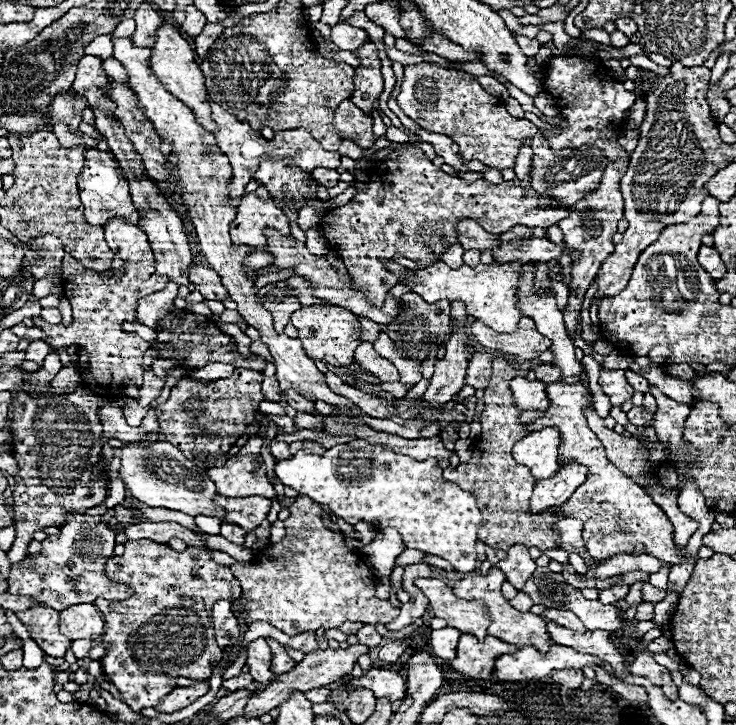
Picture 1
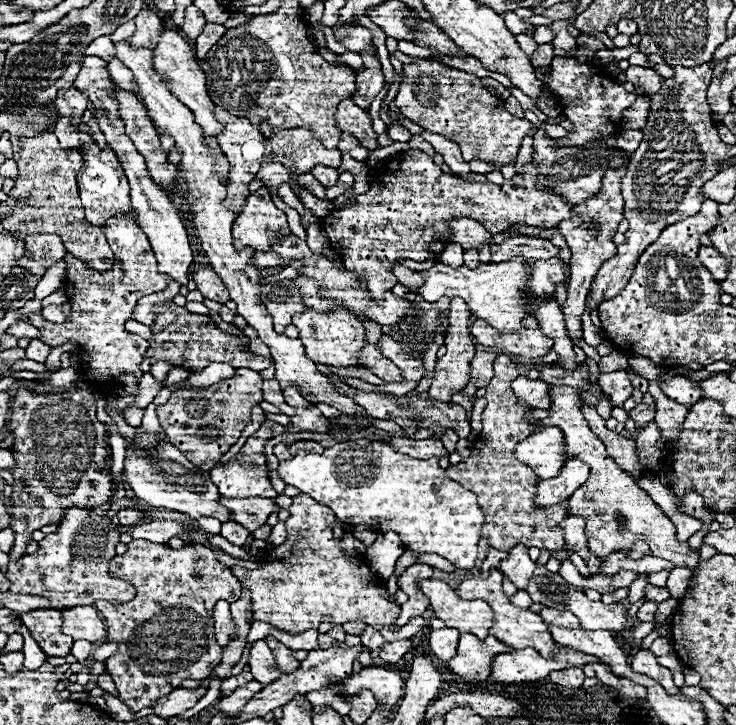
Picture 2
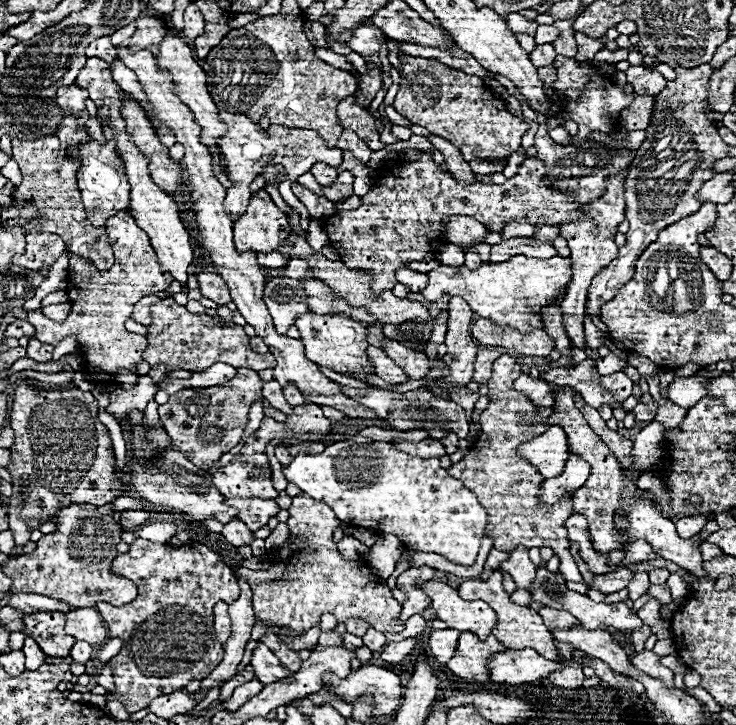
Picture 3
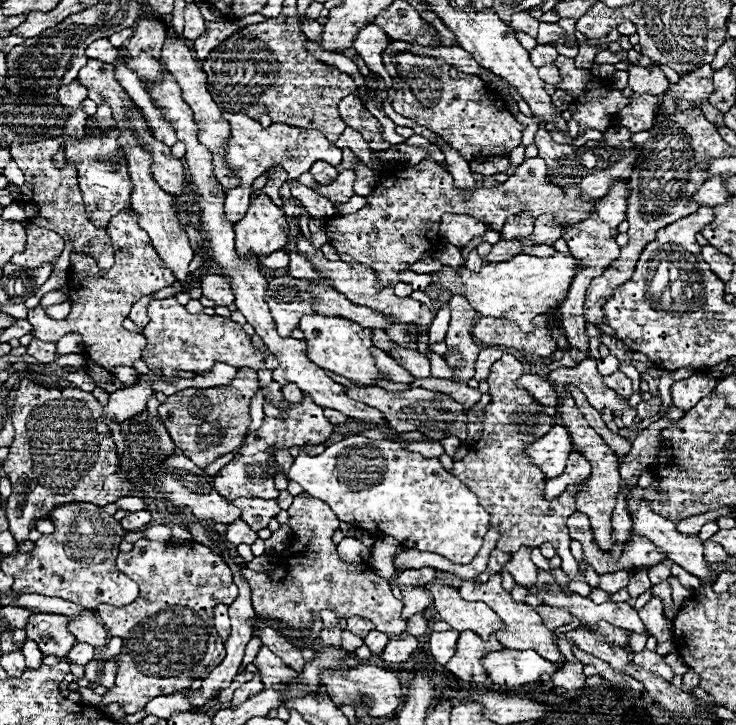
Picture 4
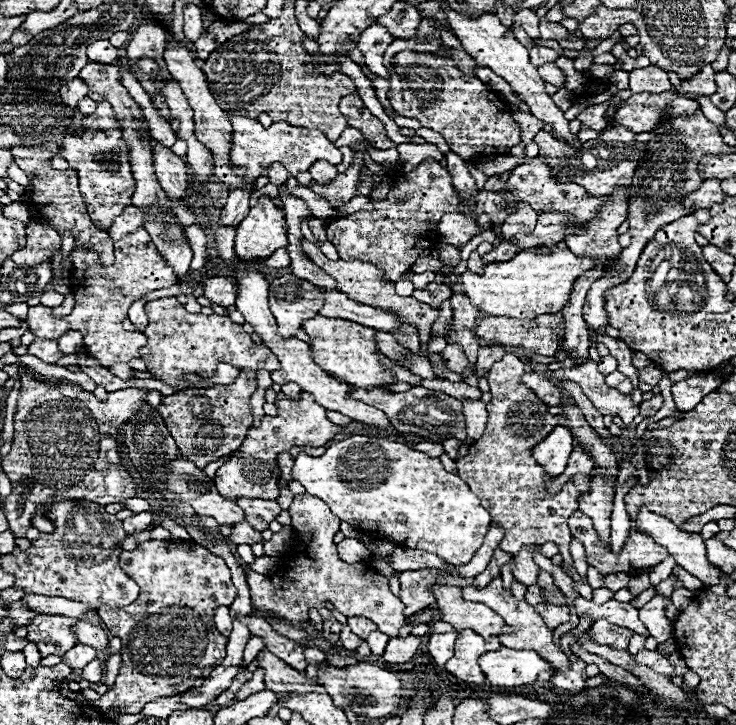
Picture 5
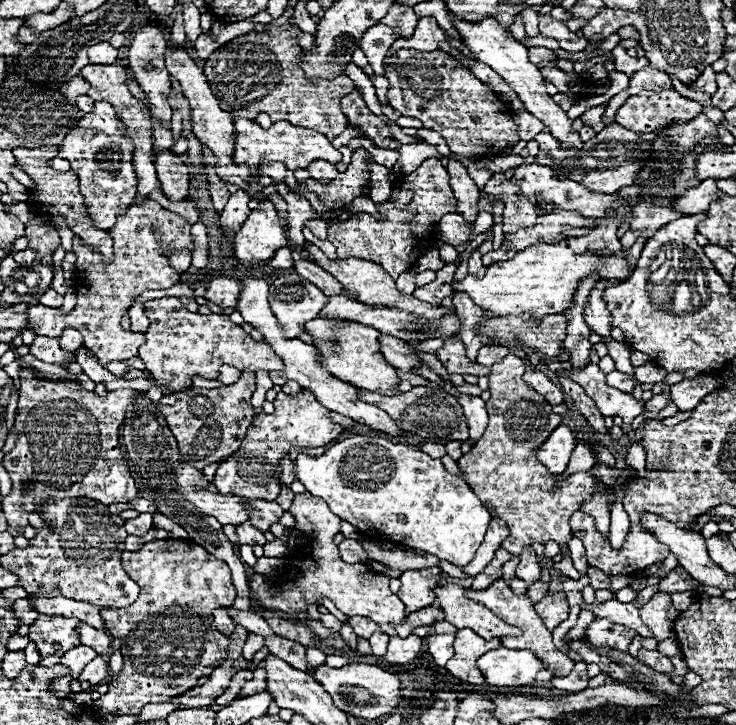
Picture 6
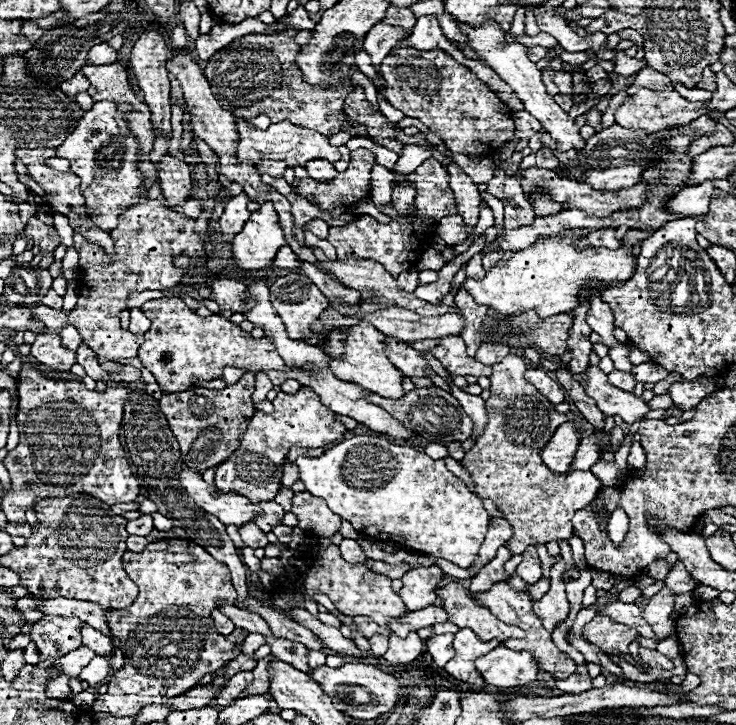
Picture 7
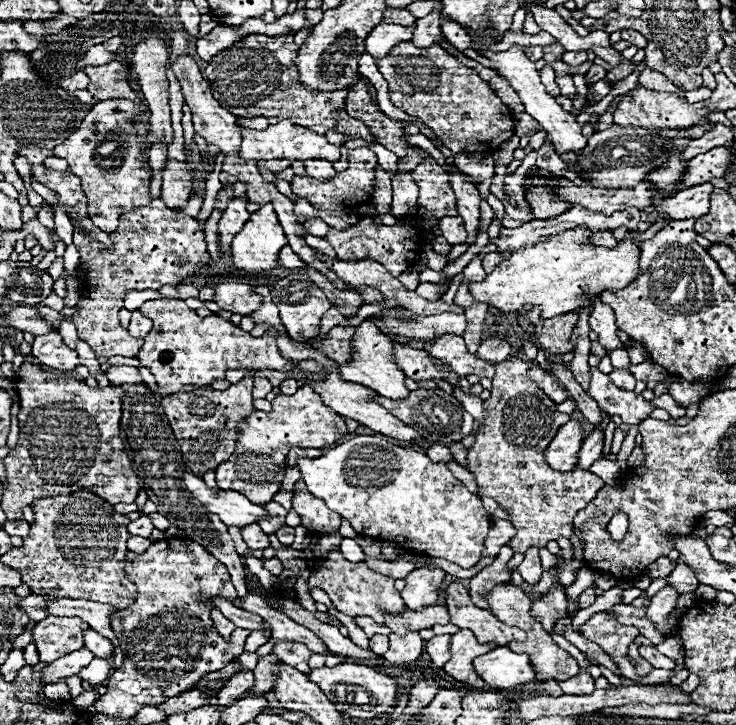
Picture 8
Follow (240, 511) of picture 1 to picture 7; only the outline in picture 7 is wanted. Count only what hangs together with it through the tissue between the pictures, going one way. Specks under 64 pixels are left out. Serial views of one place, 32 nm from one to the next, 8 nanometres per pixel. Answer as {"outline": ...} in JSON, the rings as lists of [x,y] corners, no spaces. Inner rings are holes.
{"outline":[[[272,500],[272,502],[266,502],[266,504],[258,504],[258,506],[264,510],[264,514],[258,516],[258,520],[254,520],[254,524],[258,524],[262,528],[262,532],[268,534],[268,532],[274,530],[274,526],[282,524],[282,518],[284,518],[286,510],[280,504],[276,504]]]}

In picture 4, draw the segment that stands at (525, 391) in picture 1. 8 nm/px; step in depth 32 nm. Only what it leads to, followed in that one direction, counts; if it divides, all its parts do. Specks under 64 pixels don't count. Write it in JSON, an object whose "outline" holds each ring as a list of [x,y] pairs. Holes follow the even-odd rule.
{"outline":[[[524,374],[524,376],[520,376],[518,386],[526,388],[544,406],[556,406],[558,404],[558,392],[554,390],[554,386],[548,380],[544,380],[538,374]]]}

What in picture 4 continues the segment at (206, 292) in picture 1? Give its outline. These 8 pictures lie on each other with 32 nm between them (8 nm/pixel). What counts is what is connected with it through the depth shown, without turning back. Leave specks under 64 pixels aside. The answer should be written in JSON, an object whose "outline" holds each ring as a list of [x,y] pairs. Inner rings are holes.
{"outline":[[[202,276],[202,294],[216,306],[230,306],[234,302],[234,292],[224,276]]]}

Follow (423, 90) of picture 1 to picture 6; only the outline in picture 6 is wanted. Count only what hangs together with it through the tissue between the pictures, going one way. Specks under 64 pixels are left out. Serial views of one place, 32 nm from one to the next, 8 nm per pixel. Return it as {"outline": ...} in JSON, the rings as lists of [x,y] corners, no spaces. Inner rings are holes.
{"outline":[[[404,48],[386,58],[384,72],[390,82],[386,92],[390,106],[400,110],[402,116],[422,120],[428,130],[438,132],[446,140],[454,154],[468,158],[476,154],[488,156],[492,150],[494,154],[500,154],[506,146],[512,146],[520,140],[508,106],[496,96],[496,92],[492,92],[468,68],[460,66],[446,52],[420,52]]]}

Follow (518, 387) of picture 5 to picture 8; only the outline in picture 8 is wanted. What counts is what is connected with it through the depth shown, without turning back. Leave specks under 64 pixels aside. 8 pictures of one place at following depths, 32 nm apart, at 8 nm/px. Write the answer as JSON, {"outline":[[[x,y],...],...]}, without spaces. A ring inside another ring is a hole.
{"outline":[[[520,360],[520,374],[496,374],[492,382],[492,396],[484,400],[484,424],[478,428],[476,442],[468,450],[468,470],[476,476],[480,486],[480,496],[494,498],[502,508],[508,510],[510,522],[516,528],[516,536],[508,542],[514,552],[526,552],[530,546],[542,548],[550,540],[558,540],[560,536],[570,538],[576,514],[586,508],[586,504],[596,496],[600,488],[604,488],[602,478],[588,470],[572,470],[560,472],[552,470],[546,462],[546,448],[556,436],[558,428],[570,420],[568,414],[556,410],[556,404],[536,386],[536,382],[528,376],[528,362]]]}

